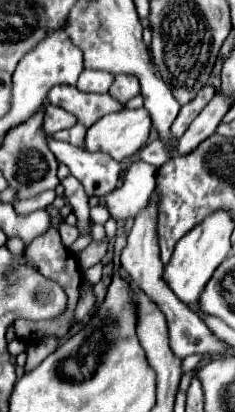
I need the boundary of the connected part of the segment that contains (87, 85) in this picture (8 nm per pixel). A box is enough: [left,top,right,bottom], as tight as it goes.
[76,70,112,92]

